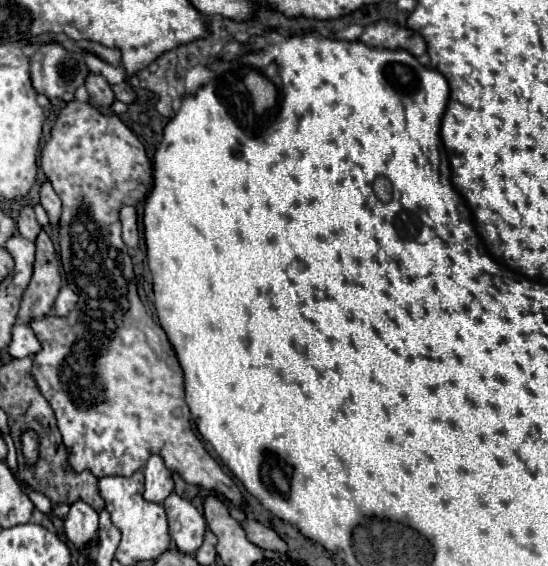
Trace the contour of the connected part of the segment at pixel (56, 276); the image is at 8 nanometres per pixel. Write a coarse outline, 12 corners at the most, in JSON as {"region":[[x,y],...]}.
{"region":[[42,230],[20,322],[48,316],[60,290],[60,258]]}

